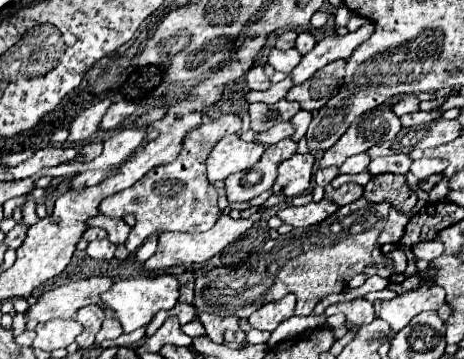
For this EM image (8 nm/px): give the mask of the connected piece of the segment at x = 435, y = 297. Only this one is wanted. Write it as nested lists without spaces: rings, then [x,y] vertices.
[[[425,281],[419,289],[403,293],[391,301],[383,301],[377,317],[391,323],[391,335],[401,331],[419,311],[435,311],[445,303],[445,291],[431,281]]]

